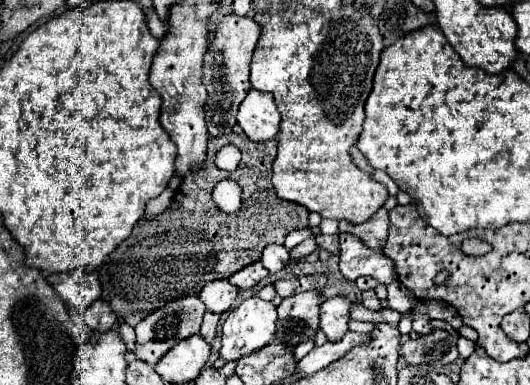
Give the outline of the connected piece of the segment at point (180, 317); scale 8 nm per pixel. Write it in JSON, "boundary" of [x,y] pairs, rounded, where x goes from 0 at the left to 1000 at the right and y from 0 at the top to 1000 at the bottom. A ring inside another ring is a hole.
{"boundary":[[[349,769],[349,774],[338,774],[338,779],[315,784],[304,805],[292,805],[289,816],[281,816],[277,826],[270,826],[255,847],[255,862],[258,862],[255,925],[262,935],[270,935],[270,940],[296,945],[296,935],[315,909],[323,909],[334,888],[342,888],[342,883],[349,883],[349,878],[357,878],[357,873],[364,873],[364,868],[375,862],[383,816],[387,816],[387,790],[379,784],[375,769]]]}

